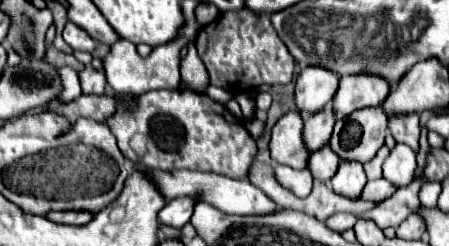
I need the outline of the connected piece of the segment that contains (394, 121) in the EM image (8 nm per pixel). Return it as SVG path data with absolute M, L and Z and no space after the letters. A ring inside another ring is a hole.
M406 113L406 115L392 115L388 123L394 139L398 143L410 145L414 151L418 151L418 139L420 139L420 125L418 125L418 113Z

